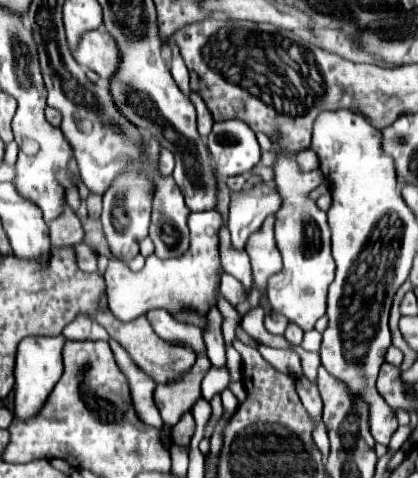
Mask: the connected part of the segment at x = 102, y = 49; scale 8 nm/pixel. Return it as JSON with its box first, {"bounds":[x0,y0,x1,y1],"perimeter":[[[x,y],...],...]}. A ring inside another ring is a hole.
{"bounds":[73,30,121,80],"perimeter":[[[101,30],[83,34],[83,40],[79,40],[79,50],[75,50],[73,56],[79,66],[97,72],[105,80],[111,80],[121,64],[121,52],[115,38]]]}

